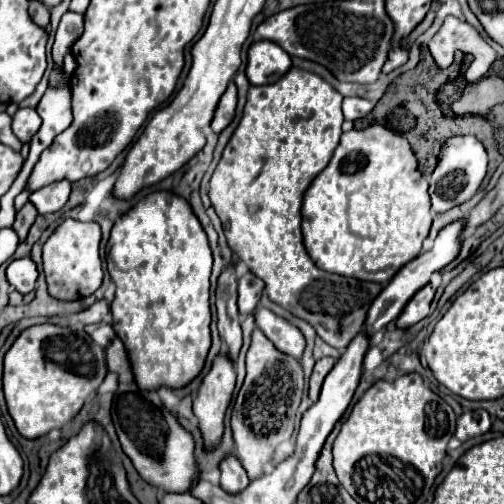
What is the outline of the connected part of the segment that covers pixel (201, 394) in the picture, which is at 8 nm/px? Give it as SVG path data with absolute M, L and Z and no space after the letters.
M220 352L210 372L204 376L198 394L194 398L194 414L200 422L200 430L208 448L218 444L224 430L224 414L232 398L232 390L236 384L236 368L234 362L228 360L224 352Z

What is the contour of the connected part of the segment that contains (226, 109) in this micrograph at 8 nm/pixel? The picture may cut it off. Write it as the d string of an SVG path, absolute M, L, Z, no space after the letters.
M228 84L228 90L224 92L224 96L220 98L220 104L214 112L214 120L212 120L212 130L216 134L220 134L232 120L234 120L234 112L236 112L236 102L238 102L238 94L236 94L236 84Z

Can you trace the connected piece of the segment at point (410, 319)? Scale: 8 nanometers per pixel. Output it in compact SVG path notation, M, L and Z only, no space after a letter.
M426 284L424 288L420 288L420 290L410 298L410 302L404 306L404 310L402 310L396 326L398 326L398 328L408 328L408 326L420 322L422 318L426 318L428 312L430 312L430 302L432 302L434 294L436 294L436 290L434 290L430 284Z

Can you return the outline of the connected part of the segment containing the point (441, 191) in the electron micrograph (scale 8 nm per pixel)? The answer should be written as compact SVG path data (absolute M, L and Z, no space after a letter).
M452 136L440 150L436 170L430 174L430 198L434 212L446 212L466 200L470 200L480 188L488 168L488 156L484 146L474 136Z

